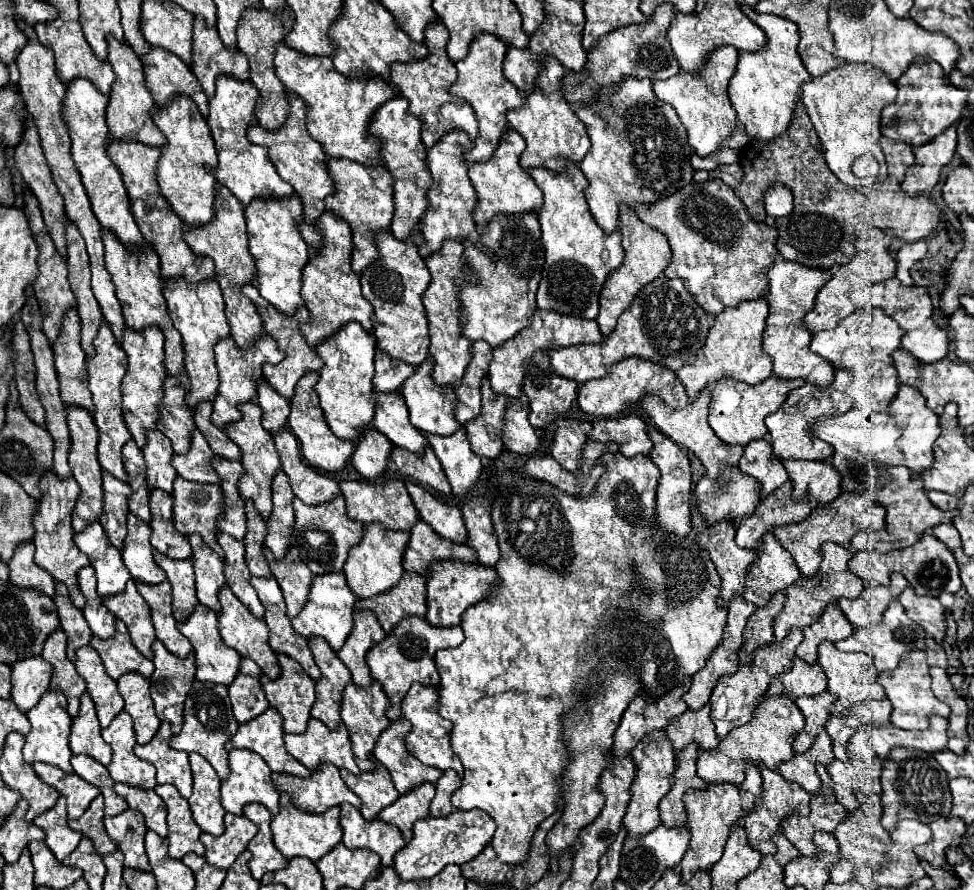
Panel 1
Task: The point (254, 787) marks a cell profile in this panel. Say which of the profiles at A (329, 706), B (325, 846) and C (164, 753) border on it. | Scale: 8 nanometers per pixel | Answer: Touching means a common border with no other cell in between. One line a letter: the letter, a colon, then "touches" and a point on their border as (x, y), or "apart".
A: apart
B: touches (278, 806)
C: apart

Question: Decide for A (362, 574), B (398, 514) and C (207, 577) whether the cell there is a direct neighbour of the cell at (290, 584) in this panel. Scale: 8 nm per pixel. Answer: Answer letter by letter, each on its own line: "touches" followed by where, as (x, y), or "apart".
A: apart
B: apart
C: apart

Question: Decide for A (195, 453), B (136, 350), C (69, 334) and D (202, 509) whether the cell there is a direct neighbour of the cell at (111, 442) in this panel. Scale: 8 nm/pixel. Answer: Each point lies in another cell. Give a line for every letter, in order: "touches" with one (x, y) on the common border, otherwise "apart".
A: apart
B: touches (122, 392)
C: touches (89, 389)
D: apart

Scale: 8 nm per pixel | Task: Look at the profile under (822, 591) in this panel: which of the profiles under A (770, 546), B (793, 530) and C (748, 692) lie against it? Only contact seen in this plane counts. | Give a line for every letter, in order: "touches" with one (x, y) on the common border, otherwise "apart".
A: touches (794, 585)
B: touches (822, 555)
C: touches (788, 634)

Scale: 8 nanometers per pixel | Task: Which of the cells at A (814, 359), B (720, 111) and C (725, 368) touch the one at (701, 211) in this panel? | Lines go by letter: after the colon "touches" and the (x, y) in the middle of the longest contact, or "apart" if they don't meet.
A: touches (768, 279)
B: apart
C: touches (737, 305)

